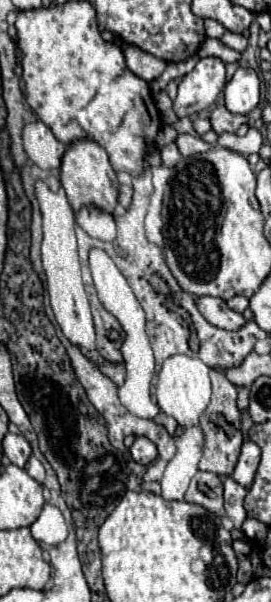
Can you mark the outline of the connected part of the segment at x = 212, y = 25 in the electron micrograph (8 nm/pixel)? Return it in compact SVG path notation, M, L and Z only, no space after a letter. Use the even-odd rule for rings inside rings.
M206 19L206 21L204 21L204 31L206 31L206 37L218 37L218 39L220 39L226 29L224 29L218 21Z

